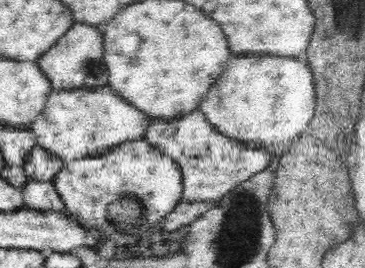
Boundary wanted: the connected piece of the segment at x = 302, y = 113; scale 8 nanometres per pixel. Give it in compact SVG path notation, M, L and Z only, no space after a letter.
M232 56L218 82L214 82L214 86L202 100L200 110L206 114L208 122L218 128L220 134L242 142L258 142L260 148L282 152L286 150L286 144L290 144L298 134L306 130L306 126L314 118L316 106L313 73L311 68L304 66L302 62L278 56Z

